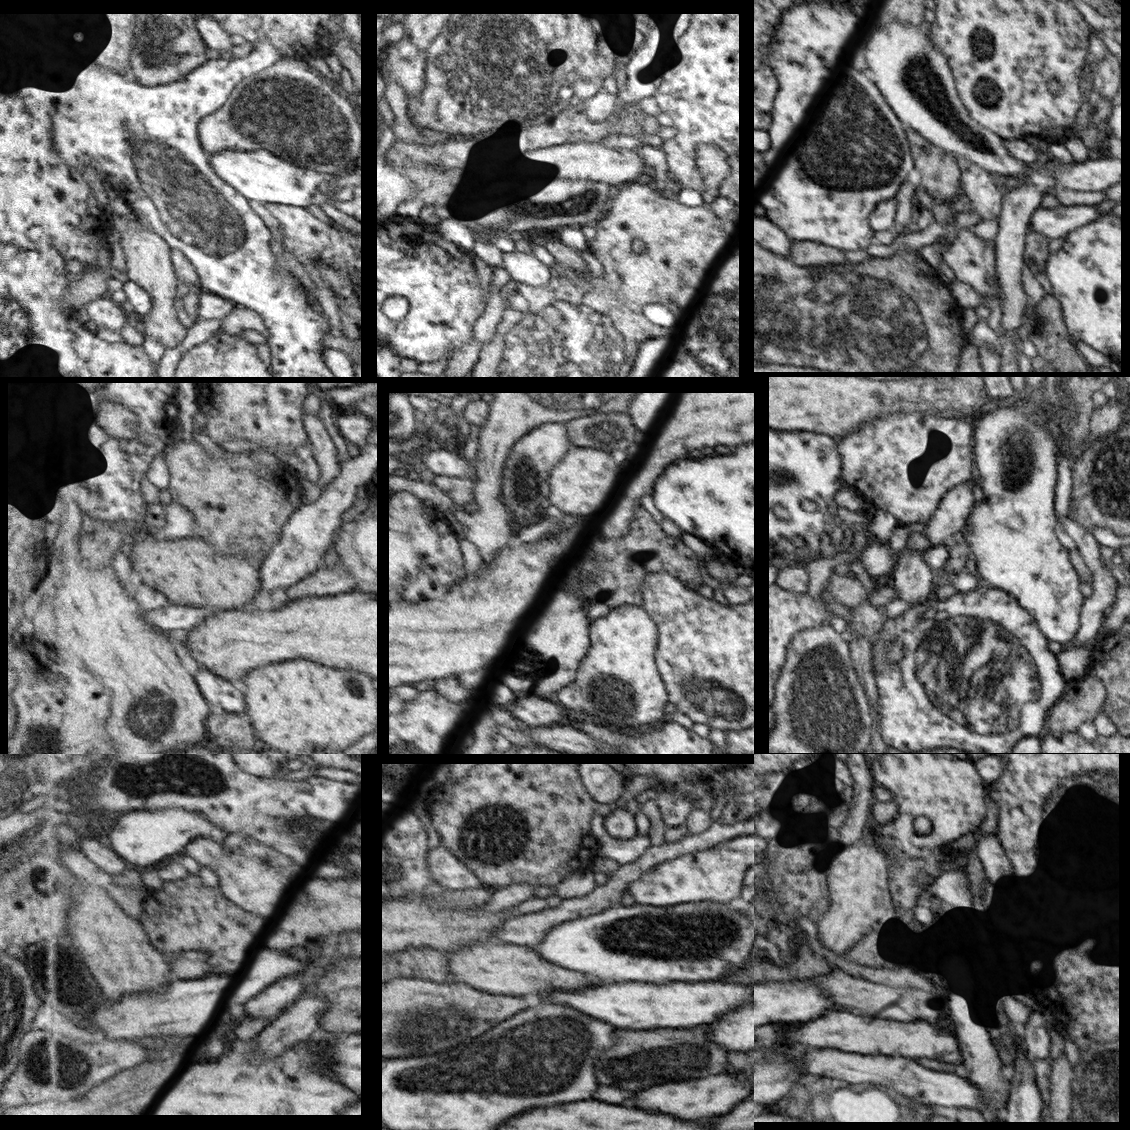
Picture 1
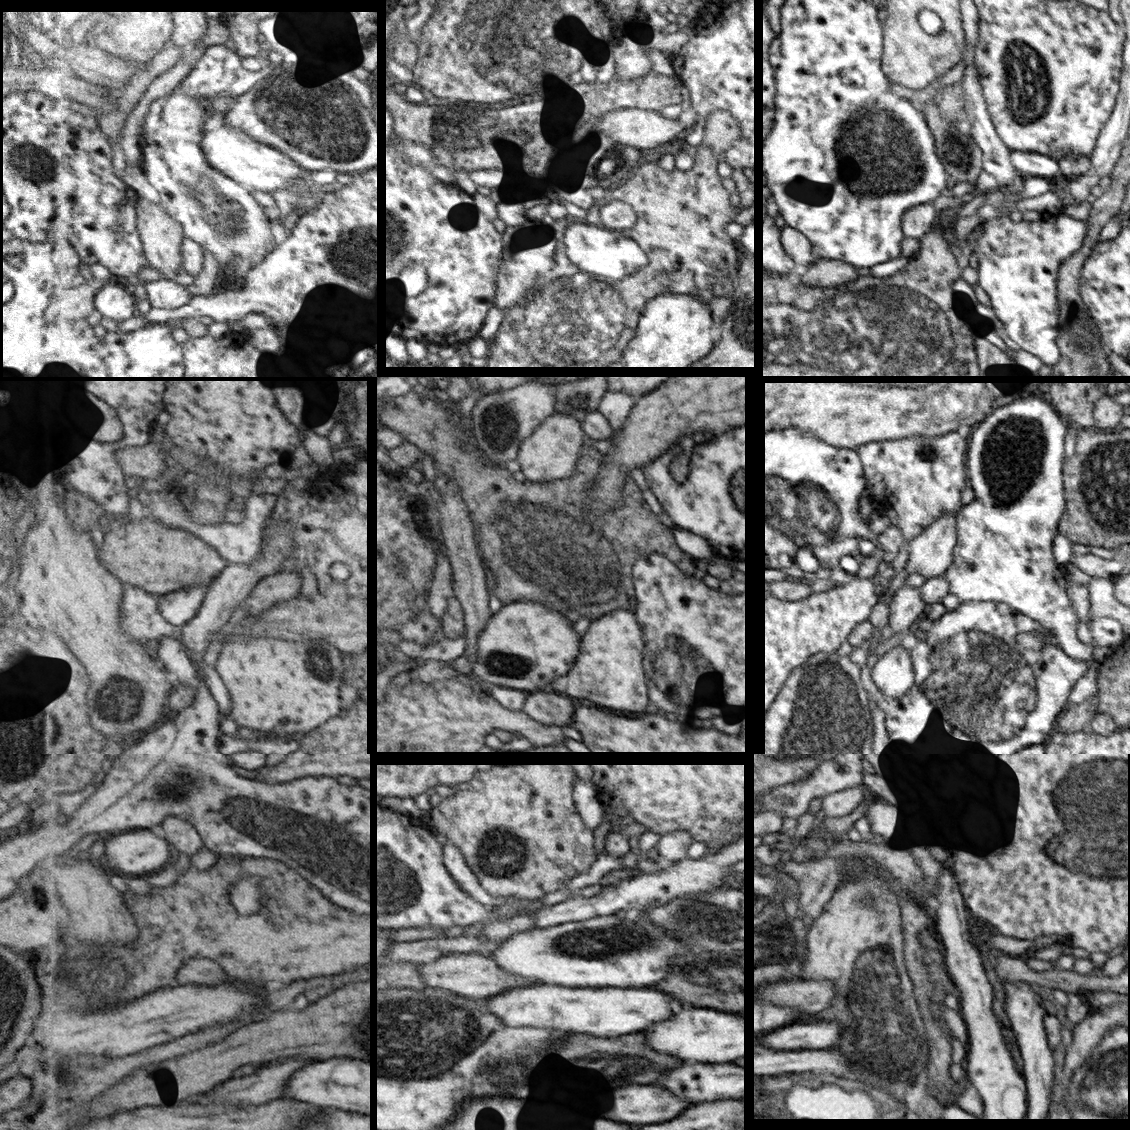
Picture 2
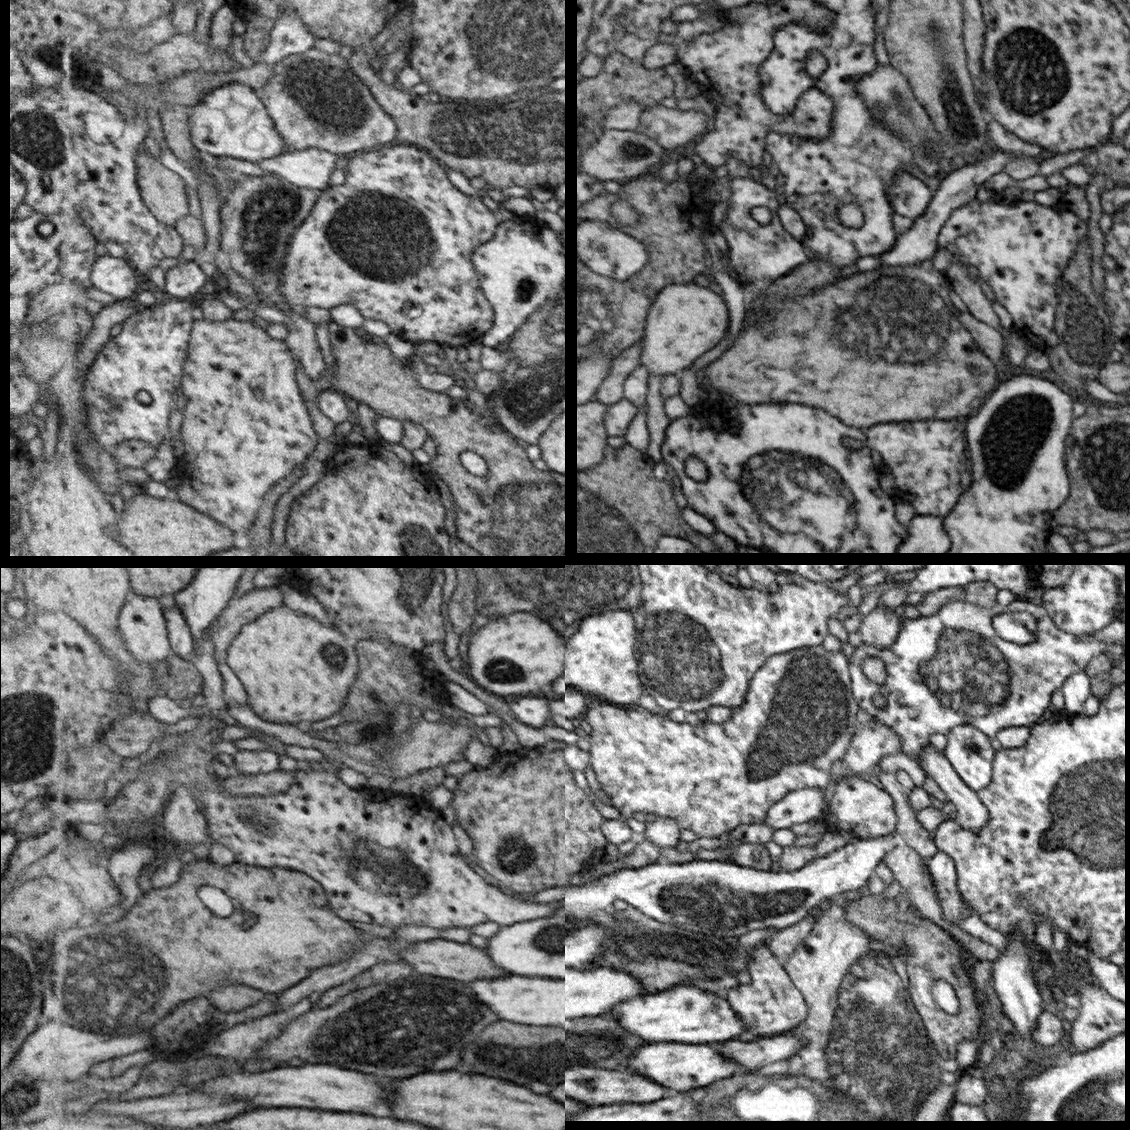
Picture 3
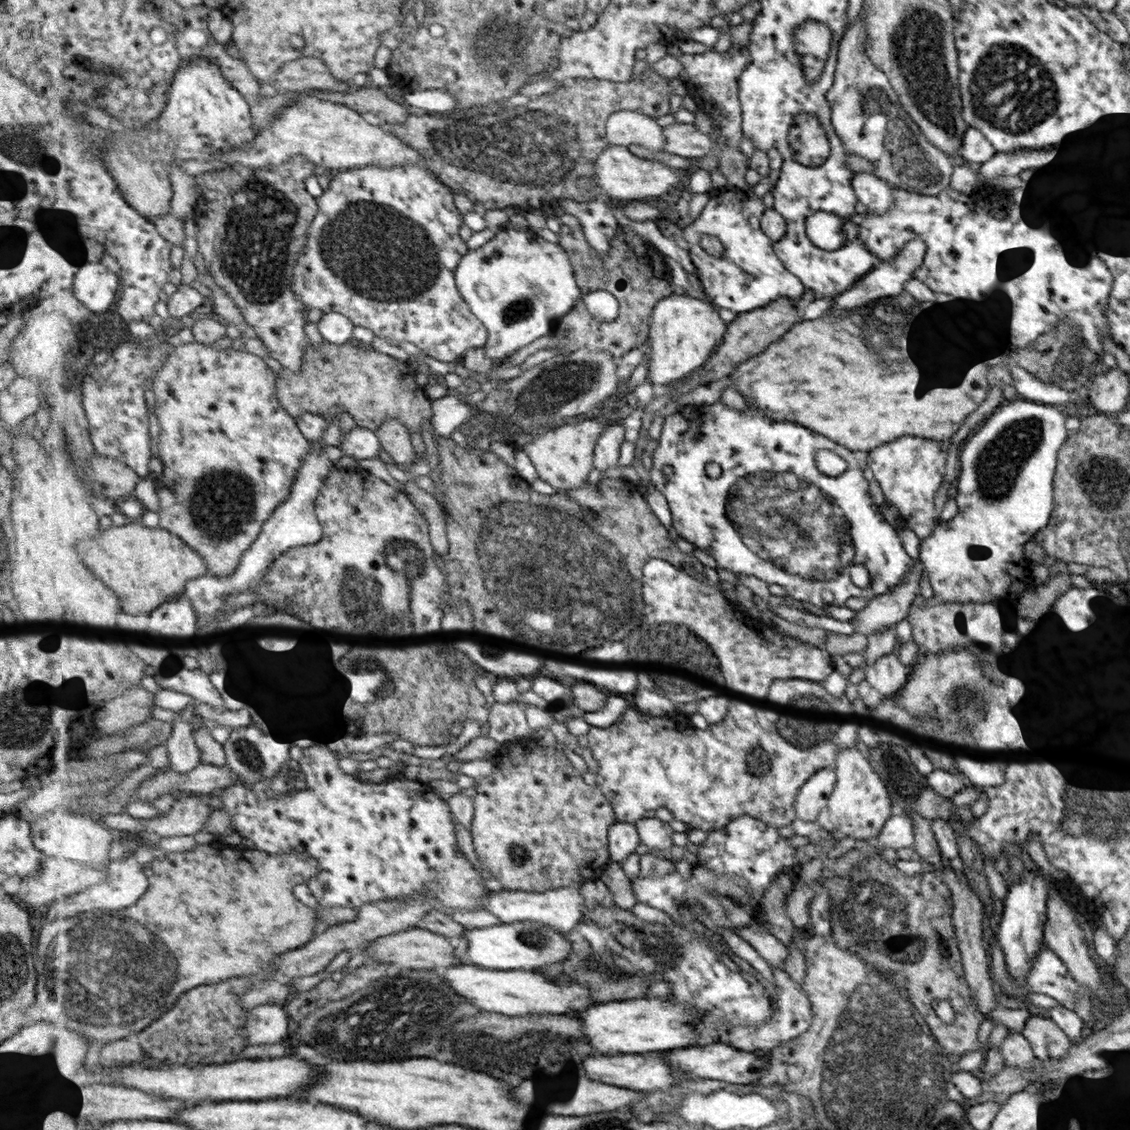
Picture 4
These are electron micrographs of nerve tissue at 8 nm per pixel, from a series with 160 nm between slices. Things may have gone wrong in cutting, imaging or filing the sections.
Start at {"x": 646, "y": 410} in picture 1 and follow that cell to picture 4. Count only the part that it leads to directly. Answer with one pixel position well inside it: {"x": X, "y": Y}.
{"x": 687, "y": 333}

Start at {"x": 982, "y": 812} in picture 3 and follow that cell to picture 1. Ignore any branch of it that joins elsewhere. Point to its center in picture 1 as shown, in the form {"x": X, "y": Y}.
{"x": 997, "y": 866}

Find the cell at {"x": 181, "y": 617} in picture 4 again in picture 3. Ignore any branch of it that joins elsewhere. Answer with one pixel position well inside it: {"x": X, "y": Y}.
{"x": 182, "y": 638}

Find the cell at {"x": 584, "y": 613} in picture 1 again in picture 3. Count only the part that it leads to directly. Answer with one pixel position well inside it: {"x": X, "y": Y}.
{"x": 517, "y": 654}

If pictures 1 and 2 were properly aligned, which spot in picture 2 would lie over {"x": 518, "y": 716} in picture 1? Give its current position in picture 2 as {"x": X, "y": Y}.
{"x": 522, "y": 715}

